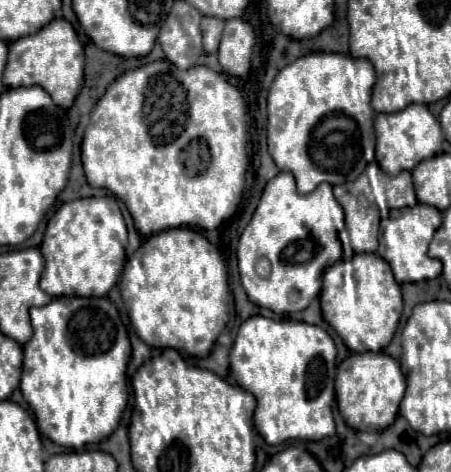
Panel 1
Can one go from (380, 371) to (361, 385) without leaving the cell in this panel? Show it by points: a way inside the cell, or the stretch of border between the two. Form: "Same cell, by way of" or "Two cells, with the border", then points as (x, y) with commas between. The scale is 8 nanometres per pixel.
Same cell, by way of (367, 378)

